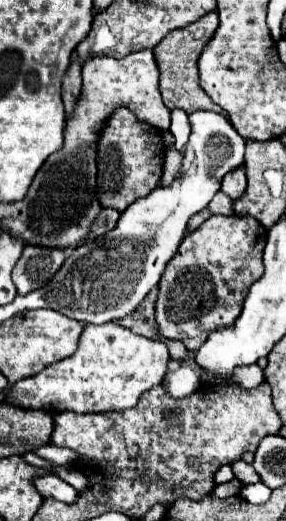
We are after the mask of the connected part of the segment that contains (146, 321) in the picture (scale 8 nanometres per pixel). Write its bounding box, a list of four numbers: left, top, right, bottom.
[119,288,159,338]

